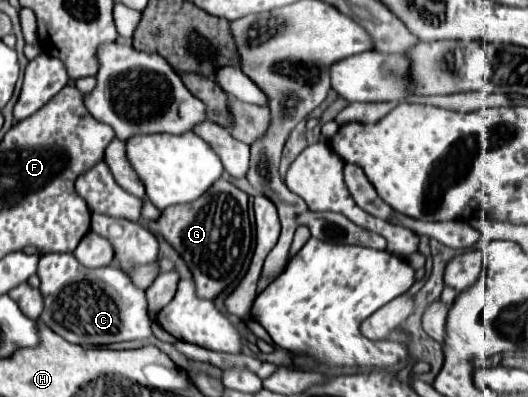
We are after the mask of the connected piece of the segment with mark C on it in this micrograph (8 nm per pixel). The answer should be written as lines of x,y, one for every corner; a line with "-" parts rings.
46,253
40,257
38,277
44,297
40,321
66,341
78,345
110,345
152,337
146,295
118,267
88,269
72,253

